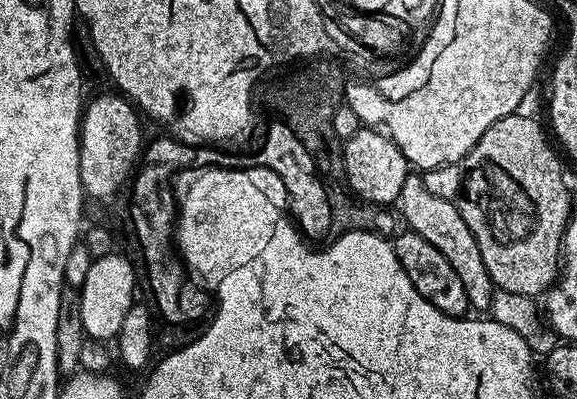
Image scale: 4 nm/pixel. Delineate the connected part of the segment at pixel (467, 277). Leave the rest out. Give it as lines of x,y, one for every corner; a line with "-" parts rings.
410,176
406,180
406,184
402,184
402,192
400,193
398,199
398,207
400,206
399,213
402,215
404,213
404,218
408,223
406,223
407,229
414,231
416,234
421,234
422,236
426,236
426,240
430,240
430,244
434,244
434,248
438,248
438,252
442,252
442,256
446,256
446,261
453,266
454,273
457,274
458,280
462,280
462,288
466,288
466,300
468,301
469,307
473,311
476,312
488,312
484,310
488,310
492,306
492,297
498,294
496,286
490,280
490,272
486,272
486,263
482,260
482,251
478,248
478,240
474,240
474,232
470,232
470,228
466,228
466,220
462,220
462,212
460,211
459,205
453,199
443,198
442,196
434,196
430,193
430,191
426,188
426,184
424,183
423,177
420,176

